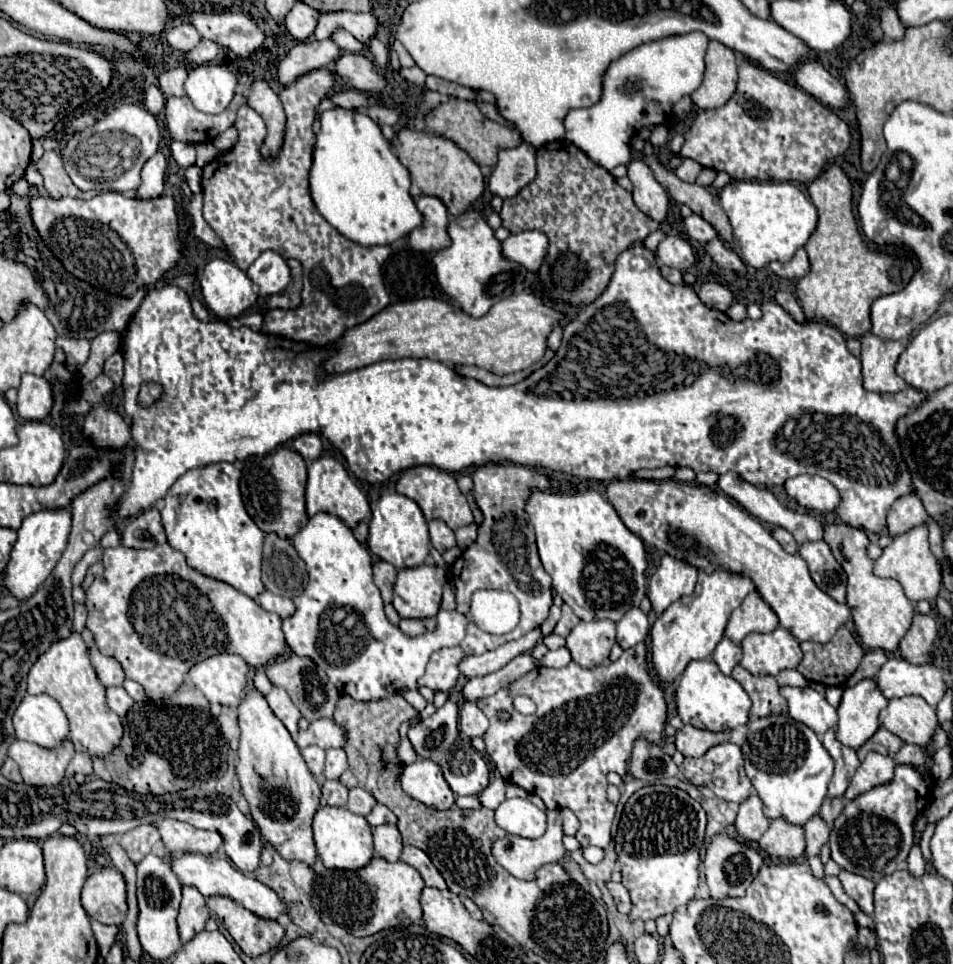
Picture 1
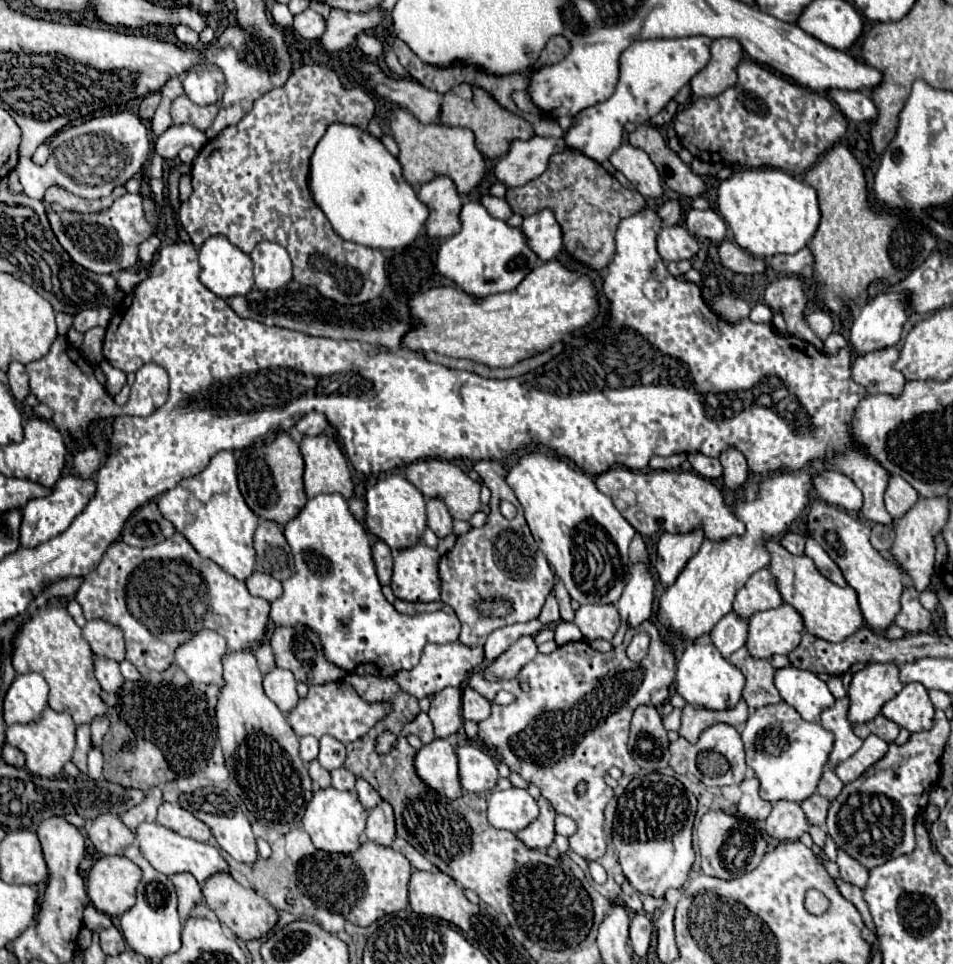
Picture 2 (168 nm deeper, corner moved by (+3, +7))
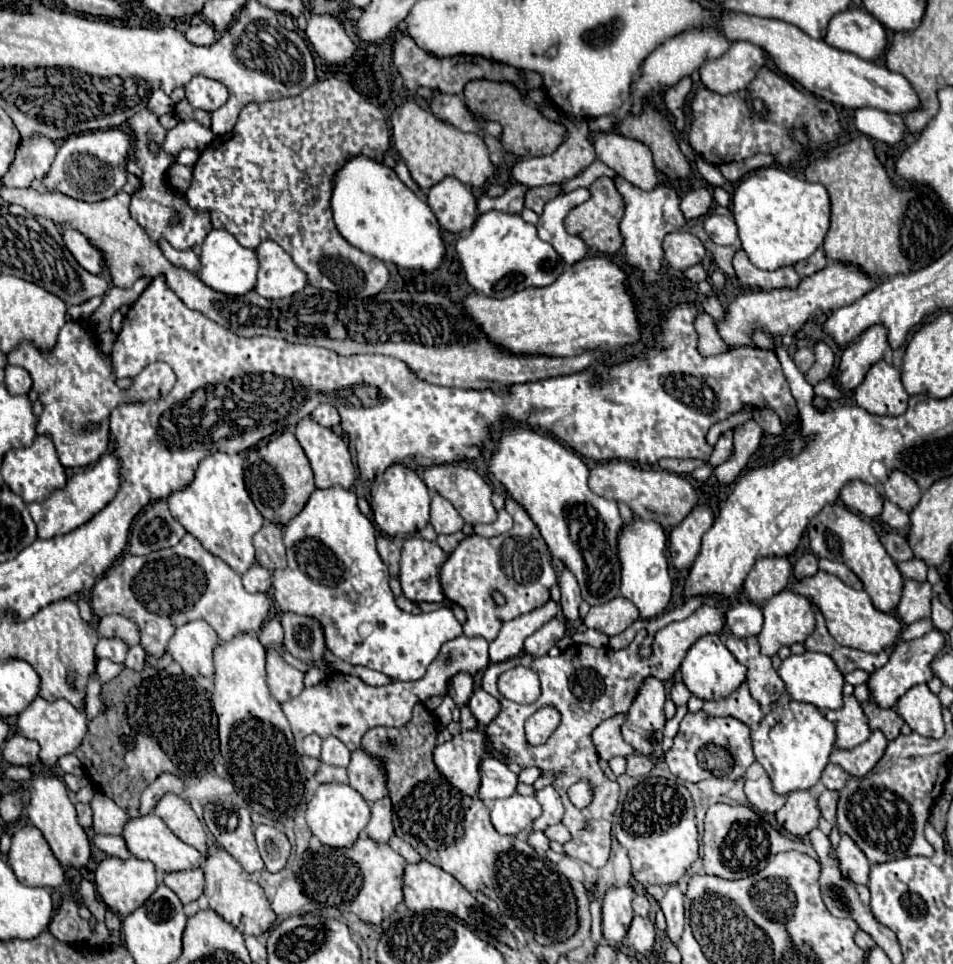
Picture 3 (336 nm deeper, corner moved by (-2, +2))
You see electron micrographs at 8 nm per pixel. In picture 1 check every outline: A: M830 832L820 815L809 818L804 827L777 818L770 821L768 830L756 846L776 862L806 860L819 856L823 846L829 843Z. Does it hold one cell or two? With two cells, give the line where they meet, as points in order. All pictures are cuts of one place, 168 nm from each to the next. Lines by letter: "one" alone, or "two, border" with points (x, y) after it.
A: two, border (803, 827), (805, 841), (803, 859)

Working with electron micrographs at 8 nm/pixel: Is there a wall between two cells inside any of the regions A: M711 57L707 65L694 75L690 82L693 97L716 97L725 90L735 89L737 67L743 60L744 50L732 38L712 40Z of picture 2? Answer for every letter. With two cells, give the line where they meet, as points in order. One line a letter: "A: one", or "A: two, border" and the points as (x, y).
A: one

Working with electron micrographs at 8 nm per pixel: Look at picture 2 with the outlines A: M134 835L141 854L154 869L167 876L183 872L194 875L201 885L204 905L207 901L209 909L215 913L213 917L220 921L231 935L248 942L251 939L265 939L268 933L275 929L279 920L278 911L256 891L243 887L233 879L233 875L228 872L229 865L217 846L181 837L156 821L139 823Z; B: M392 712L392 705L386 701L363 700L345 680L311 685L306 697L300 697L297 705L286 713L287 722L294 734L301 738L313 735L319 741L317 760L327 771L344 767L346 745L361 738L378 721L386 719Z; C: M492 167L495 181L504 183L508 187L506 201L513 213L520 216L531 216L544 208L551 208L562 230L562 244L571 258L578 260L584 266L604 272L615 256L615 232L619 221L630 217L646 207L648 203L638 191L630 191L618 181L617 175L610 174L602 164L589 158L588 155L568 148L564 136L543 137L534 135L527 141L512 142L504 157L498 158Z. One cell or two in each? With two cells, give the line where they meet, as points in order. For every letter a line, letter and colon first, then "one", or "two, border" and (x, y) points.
A: two, border (227, 872), (219, 871), (211, 874), (200, 884)
B: two, border (317, 739), (323, 734), (330, 734), (345, 746)
C: two, border (567, 147), (554, 153), (549, 158), (545, 170), (536, 178), (508, 188)

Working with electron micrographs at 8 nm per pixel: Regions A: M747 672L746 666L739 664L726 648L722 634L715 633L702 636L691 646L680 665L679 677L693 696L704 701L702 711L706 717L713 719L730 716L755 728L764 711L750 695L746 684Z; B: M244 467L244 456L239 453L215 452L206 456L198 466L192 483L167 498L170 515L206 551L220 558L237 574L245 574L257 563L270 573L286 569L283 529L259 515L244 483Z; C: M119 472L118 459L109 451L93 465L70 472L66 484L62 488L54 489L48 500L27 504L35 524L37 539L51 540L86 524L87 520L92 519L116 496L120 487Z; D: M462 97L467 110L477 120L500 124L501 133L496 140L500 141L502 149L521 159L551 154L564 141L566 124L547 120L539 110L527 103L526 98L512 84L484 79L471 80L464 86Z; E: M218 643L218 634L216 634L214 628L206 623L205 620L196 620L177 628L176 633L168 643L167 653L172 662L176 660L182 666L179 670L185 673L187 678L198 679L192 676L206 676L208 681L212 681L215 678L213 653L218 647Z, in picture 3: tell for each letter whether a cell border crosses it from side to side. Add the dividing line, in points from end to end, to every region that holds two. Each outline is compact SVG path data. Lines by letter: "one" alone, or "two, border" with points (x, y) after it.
A: two, border (745, 683), (742, 683), (732, 694), (723, 699), (704, 701)
B: two, border (265, 521), (252, 538), (255, 560), (257, 562)
C: one
D: one
E: one

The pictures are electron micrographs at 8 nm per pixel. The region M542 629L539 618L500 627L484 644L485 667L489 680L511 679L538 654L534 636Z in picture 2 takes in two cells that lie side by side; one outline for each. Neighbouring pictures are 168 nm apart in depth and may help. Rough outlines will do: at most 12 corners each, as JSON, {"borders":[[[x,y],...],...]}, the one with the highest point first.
{"borders":[[[539,618],[500,627],[487,636],[485,663],[523,636],[542,629]],[[534,636],[517,639],[483,670],[489,680],[511,679],[538,654]]]}

